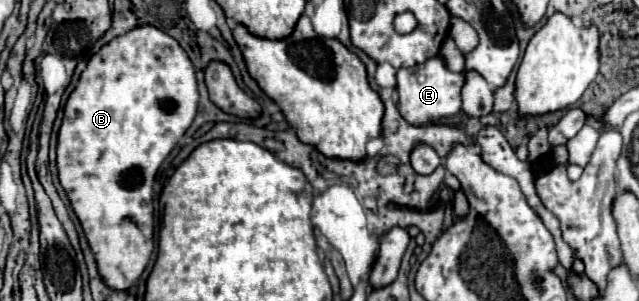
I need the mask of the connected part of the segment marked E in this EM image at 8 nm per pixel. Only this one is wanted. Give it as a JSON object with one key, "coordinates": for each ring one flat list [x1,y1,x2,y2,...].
{"coordinates":[[436,56,430,58,428,62,412,68,400,68,396,72,396,90,398,90,398,110,400,114,416,124,434,124,434,122,444,122,448,116,454,116,462,108,462,98,460,90,464,86,464,74,454,74,450,72,444,62]]}

